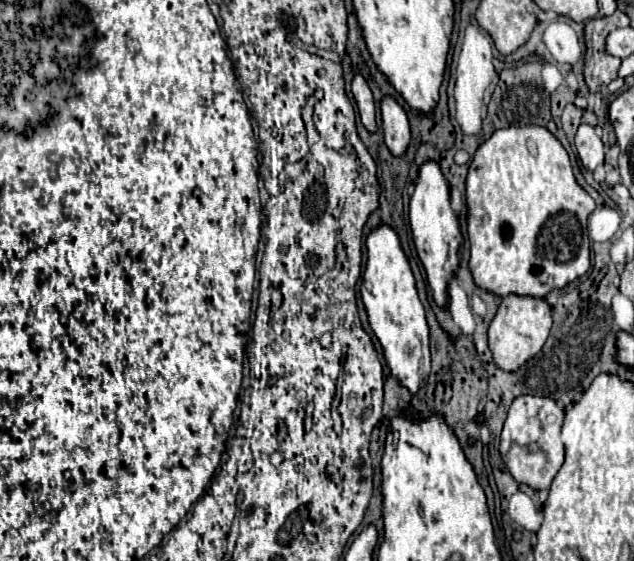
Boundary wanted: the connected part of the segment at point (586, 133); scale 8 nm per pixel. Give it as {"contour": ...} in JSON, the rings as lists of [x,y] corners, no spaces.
{"contour":[[[589,124],[579,126],[577,136],[575,136],[575,146],[577,146],[579,158],[587,170],[595,170],[599,164],[603,164],[605,148],[593,126],[589,126]]]}

